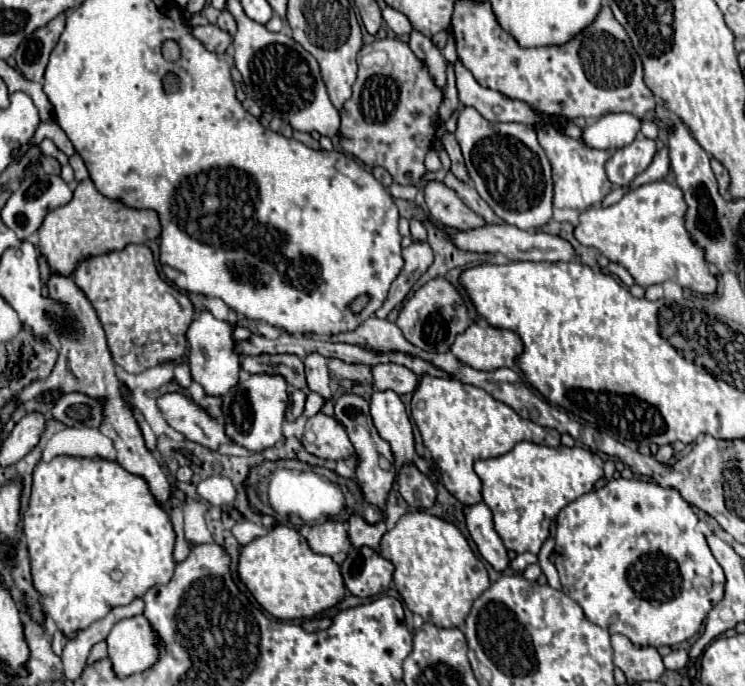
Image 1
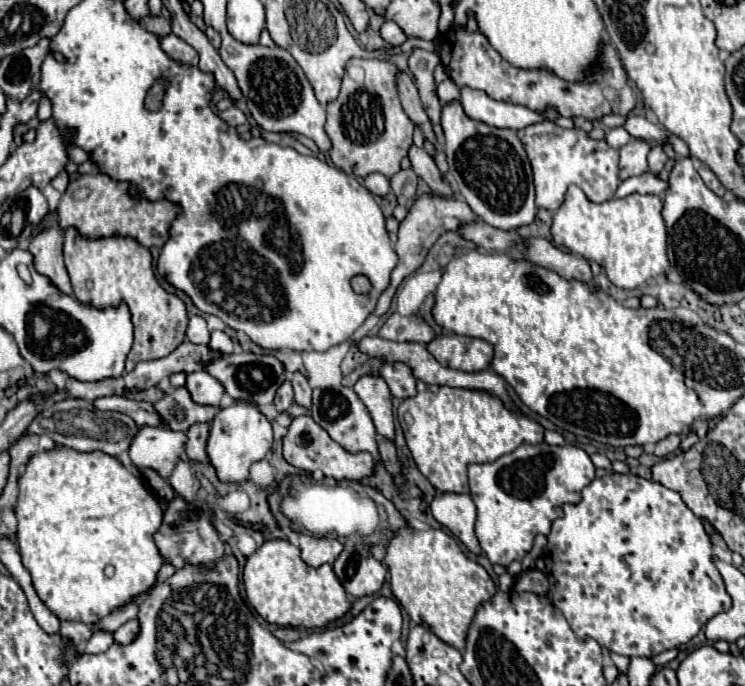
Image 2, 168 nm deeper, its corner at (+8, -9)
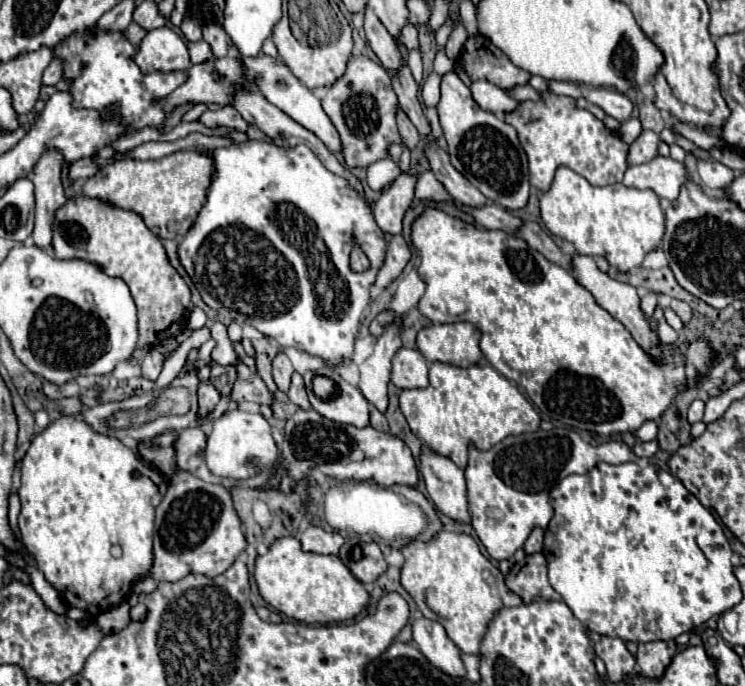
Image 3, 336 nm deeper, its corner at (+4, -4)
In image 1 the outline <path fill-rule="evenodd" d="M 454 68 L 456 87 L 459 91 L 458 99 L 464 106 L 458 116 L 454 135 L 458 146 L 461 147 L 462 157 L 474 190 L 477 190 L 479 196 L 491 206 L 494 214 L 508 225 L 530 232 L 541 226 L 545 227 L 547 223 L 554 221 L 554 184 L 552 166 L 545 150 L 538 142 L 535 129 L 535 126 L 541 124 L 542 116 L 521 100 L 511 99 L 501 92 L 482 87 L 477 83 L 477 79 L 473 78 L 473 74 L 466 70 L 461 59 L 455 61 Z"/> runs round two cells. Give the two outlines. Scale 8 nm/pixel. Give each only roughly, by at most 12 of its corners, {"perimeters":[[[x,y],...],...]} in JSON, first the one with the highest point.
{"perimeters":[[[461,59],[454,64],[459,102],[489,122],[538,126],[521,100],[482,87]],[[463,107],[454,132],[470,183],[508,225],[554,221],[535,126]]]}

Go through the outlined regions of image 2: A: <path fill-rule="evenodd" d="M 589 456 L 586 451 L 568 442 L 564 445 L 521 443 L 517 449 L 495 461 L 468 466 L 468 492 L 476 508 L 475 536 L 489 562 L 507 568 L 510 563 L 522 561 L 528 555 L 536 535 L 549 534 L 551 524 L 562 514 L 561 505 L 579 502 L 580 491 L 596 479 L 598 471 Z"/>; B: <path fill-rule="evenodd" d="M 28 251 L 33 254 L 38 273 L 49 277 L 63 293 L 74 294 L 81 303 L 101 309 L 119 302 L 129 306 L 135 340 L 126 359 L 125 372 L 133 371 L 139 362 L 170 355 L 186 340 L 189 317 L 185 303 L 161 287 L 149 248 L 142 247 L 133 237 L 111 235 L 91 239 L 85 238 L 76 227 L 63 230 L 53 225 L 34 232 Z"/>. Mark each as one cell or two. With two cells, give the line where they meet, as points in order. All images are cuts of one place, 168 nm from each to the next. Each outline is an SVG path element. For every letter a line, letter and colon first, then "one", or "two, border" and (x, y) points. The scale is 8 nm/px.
A: one
B: two, border (64, 230), (61, 248), (62, 257), (72, 293)

